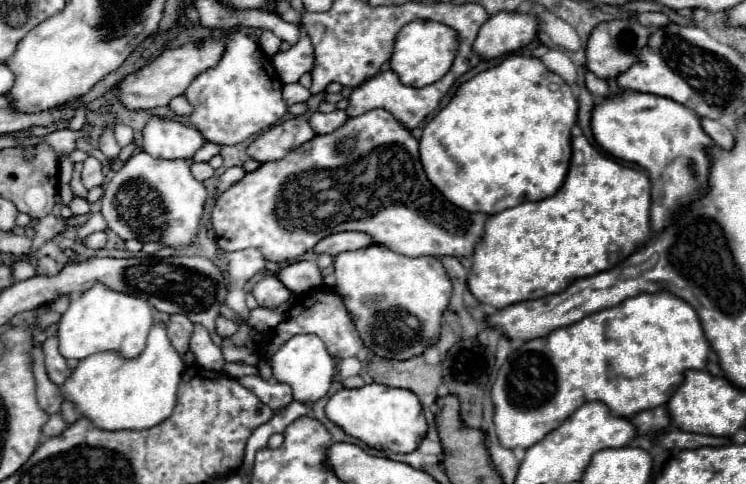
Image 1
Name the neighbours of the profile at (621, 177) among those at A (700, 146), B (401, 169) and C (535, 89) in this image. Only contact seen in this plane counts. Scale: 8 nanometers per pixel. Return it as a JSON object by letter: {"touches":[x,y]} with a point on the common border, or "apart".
{"A":{"touches":[650,198]},"B":{"touches":[481,238]},"C":{"touches":[546,197]}}

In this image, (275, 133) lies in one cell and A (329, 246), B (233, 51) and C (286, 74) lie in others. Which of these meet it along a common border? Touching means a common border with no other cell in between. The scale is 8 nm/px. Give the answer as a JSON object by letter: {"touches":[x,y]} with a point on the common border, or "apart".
{"A":"apart","B":{"touches":[267,128]},"C":"apart"}

